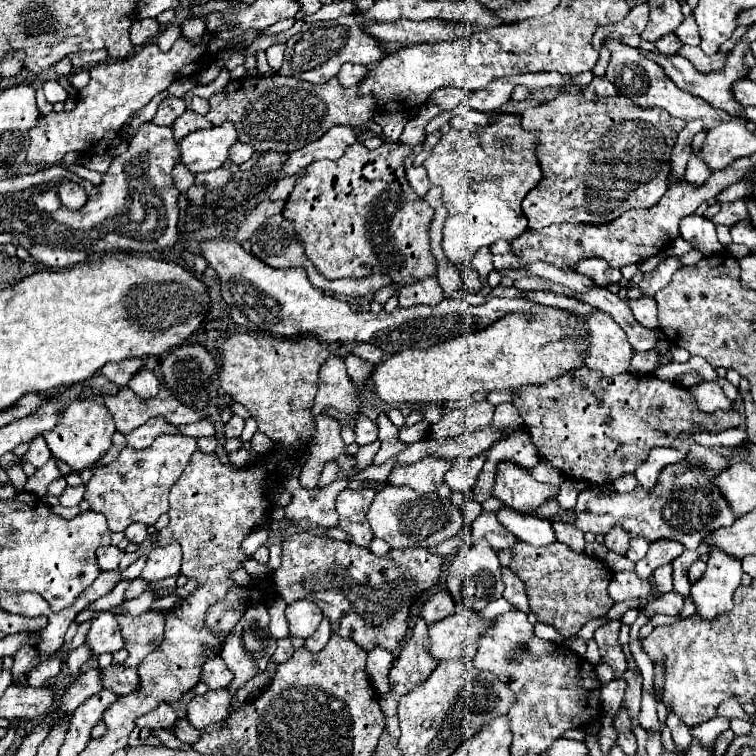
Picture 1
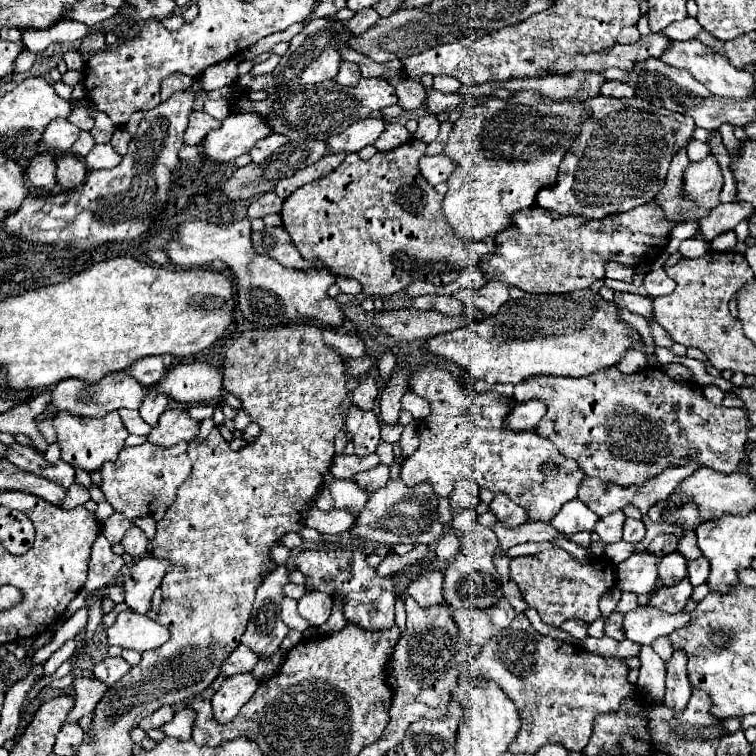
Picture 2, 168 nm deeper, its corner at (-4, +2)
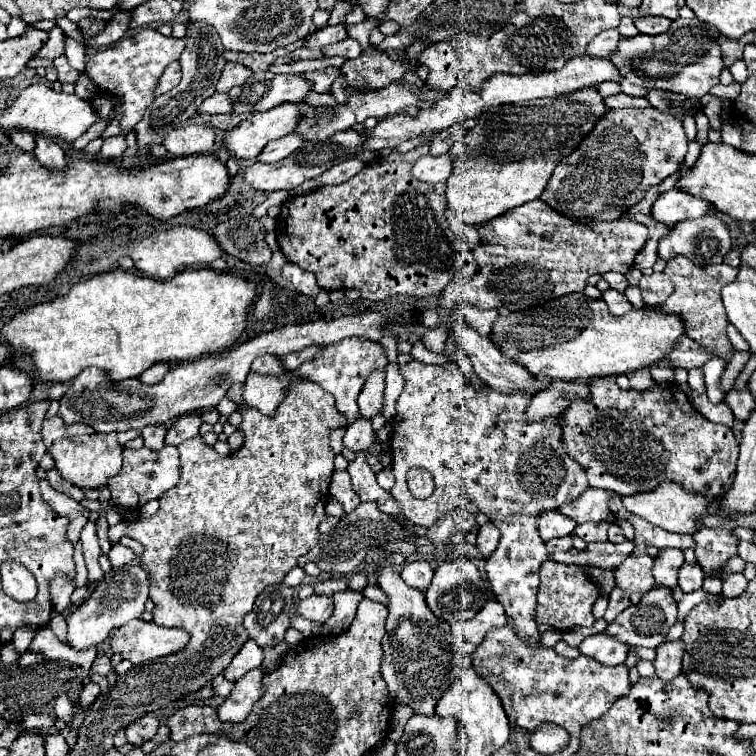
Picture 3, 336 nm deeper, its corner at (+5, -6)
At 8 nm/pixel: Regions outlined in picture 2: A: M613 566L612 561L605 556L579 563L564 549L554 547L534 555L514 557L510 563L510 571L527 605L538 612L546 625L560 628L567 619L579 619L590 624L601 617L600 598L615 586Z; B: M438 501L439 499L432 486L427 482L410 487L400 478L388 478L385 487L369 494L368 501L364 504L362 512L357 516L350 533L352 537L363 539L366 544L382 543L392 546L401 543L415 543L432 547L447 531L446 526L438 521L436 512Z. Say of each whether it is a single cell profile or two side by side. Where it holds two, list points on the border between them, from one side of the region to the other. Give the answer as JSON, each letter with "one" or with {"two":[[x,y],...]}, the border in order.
{"A":"one","B":"one"}

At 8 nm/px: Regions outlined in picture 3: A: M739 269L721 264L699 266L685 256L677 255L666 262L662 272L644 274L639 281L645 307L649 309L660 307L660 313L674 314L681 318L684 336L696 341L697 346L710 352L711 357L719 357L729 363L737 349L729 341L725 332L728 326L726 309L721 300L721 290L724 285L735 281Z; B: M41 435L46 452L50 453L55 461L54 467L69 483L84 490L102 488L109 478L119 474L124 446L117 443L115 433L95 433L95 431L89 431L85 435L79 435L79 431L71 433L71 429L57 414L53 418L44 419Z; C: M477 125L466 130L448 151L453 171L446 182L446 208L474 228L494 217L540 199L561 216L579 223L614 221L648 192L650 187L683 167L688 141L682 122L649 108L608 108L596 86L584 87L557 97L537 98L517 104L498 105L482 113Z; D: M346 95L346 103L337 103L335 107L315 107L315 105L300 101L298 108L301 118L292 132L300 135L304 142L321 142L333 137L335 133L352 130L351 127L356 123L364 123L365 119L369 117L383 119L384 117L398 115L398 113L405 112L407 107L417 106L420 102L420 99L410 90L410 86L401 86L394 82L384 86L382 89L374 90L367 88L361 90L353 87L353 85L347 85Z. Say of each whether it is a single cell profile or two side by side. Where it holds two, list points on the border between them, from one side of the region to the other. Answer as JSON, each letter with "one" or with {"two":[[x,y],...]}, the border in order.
{"A":{"two":[[662,272],[673,284],[673,290],[660,306]]},"B":"one","C":{"two":[[608,108],[577,146],[564,155],[554,167],[546,186],[538,196],[539,198]]},"D":"one"}

